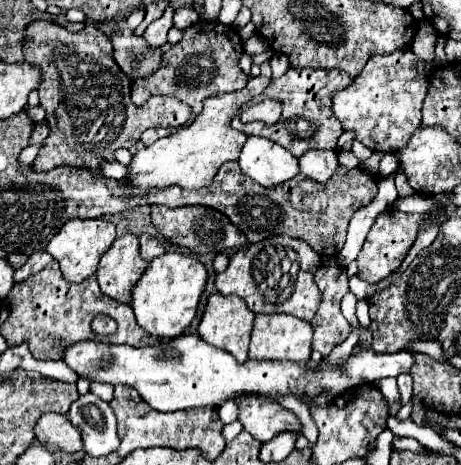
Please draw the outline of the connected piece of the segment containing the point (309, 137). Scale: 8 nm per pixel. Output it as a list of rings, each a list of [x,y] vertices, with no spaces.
[[[288,68],[288,72],[282,78],[272,80],[270,86],[264,90],[264,94],[258,96],[262,100],[272,98],[282,104],[280,120],[272,126],[268,126],[264,122],[248,122],[248,124],[242,124],[242,128],[248,136],[264,136],[264,138],[284,146],[286,150],[290,150],[294,156],[300,156],[312,148],[334,150],[336,140],[342,134],[342,128],[340,128],[340,122],[332,114],[332,96],[338,90],[346,88],[350,82],[352,82],[352,78],[342,70]]]

